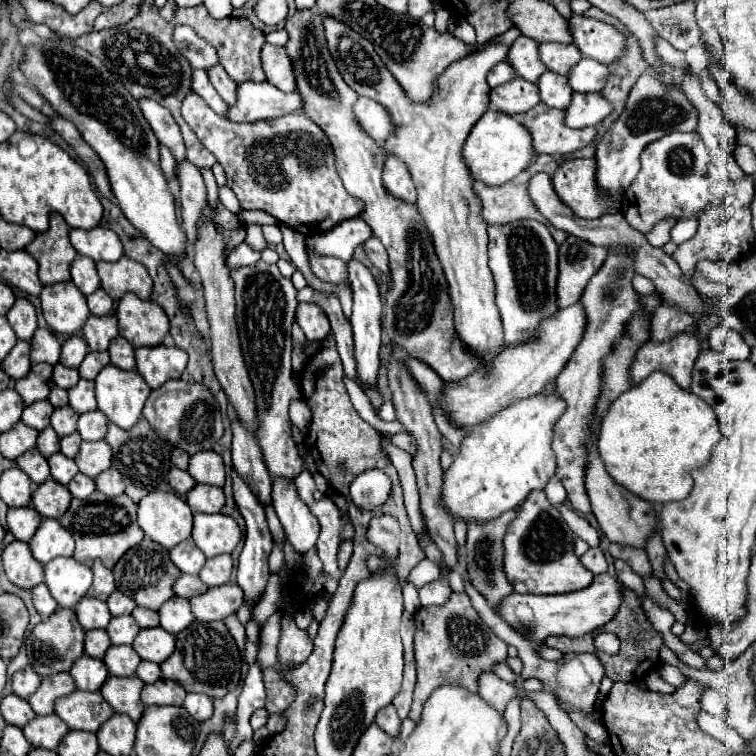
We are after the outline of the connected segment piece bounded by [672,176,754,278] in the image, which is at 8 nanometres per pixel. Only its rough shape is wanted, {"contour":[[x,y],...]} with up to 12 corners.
{"contour":[[754,180],[728,188],[672,258],[690,278],[700,260],[752,252]]}

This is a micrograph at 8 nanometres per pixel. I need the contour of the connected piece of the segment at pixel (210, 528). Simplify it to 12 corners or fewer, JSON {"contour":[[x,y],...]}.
{"contour":[[194,514],[192,540],[208,558],[242,538],[226,514]]}

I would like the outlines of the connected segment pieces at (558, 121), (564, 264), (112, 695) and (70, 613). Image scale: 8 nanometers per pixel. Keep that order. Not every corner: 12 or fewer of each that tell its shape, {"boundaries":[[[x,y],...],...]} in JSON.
{"boundaries":[[[536,104],[522,124],[536,154],[584,148],[596,128],[564,126],[564,110]],[[576,236],[560,244],[558,308],[580,300],[606,260],[604,246]],[[110,676],[100,688],[104,700],[120,714],[140,720],[144,704],[138,676]],[[58,608],[26,638],[40,676],[68,672],[84,654],[84,628]]]}

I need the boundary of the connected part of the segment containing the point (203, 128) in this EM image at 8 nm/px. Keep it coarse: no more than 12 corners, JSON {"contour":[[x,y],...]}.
{"contour":[[308,116],[182,118],[242,208],[304,236],[364,210]]}

